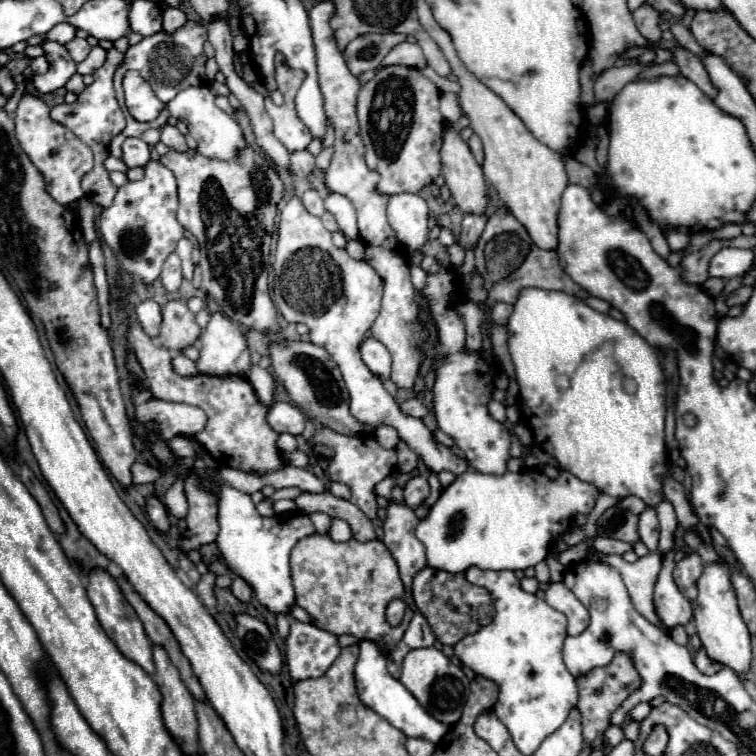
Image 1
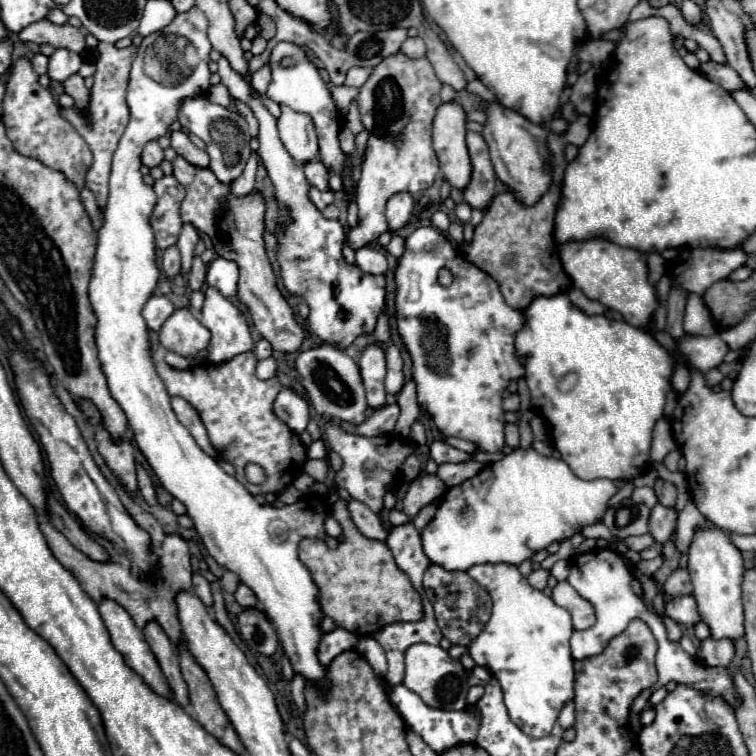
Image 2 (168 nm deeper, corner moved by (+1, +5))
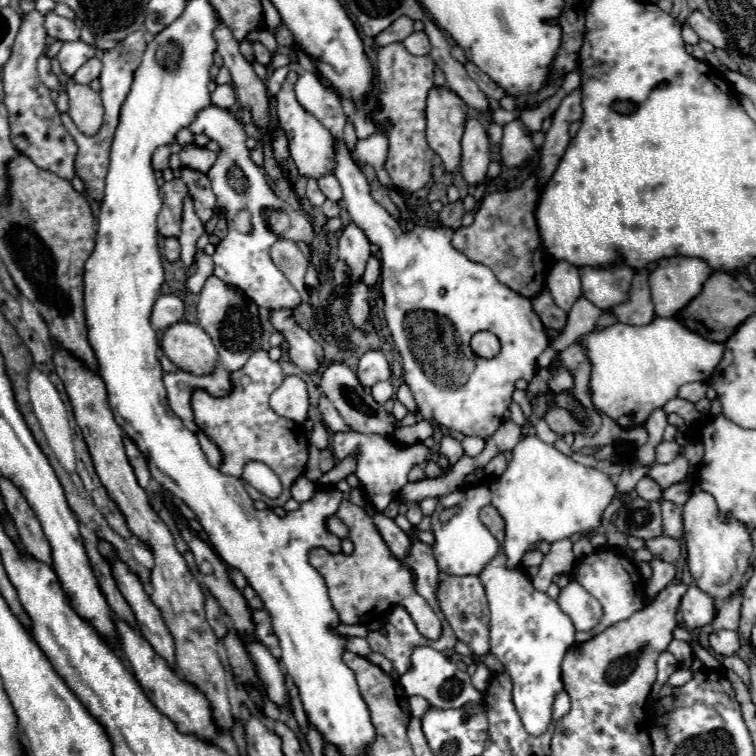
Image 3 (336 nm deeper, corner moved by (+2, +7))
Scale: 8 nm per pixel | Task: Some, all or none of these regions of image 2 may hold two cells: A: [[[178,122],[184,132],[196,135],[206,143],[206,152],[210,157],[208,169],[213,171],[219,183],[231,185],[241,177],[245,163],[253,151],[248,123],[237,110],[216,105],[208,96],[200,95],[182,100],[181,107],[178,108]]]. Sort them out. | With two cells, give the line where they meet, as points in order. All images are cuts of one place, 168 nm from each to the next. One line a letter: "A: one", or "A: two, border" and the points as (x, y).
A: one

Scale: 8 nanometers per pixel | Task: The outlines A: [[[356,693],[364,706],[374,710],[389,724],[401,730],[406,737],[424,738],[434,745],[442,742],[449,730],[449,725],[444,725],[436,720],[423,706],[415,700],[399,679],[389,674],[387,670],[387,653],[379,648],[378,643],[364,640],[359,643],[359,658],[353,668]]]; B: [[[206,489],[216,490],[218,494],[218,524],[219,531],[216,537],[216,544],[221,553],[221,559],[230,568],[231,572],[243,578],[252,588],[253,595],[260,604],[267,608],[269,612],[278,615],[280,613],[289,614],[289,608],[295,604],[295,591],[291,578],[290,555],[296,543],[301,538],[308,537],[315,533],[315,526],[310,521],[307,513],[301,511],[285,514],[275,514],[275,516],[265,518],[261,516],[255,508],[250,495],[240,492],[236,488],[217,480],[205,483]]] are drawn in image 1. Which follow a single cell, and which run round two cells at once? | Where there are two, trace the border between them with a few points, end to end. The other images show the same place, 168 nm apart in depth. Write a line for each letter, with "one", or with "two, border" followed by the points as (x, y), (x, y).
A: one
B: one

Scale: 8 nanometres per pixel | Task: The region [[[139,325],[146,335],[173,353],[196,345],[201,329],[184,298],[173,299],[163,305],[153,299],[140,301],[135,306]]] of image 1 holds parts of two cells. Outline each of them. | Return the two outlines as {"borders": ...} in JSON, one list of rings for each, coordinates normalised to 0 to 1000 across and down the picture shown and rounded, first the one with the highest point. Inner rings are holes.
{"borders":[[[[243,394],[229,396],[213,403],[214,427],[206,454],[229,467],[239,467],[243,460],[259,456],[266,435]]],[[[196,396],[183,399],[179,407],[184,430],[193,443],[208,447],[214,427],[213,403],[202,396]]]]}

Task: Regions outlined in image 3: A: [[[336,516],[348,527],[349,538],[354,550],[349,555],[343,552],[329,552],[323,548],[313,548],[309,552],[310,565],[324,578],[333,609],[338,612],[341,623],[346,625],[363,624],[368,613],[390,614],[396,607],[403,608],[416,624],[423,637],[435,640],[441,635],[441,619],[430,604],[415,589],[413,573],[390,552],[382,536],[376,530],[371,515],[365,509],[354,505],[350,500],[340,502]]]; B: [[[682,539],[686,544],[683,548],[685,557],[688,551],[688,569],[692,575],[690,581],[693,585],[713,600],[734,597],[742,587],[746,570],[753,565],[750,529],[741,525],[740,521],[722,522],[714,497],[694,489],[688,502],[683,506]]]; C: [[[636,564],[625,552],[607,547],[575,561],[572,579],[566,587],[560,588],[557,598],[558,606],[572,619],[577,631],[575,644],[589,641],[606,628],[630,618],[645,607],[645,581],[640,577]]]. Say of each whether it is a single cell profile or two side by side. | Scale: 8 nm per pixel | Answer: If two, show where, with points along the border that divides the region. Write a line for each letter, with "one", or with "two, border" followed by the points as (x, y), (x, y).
A: one
B: one
C: two, border (572, 579), (579, 582), (602, 608), (602, 614), (594, 626), (588, 630), (577, 632)

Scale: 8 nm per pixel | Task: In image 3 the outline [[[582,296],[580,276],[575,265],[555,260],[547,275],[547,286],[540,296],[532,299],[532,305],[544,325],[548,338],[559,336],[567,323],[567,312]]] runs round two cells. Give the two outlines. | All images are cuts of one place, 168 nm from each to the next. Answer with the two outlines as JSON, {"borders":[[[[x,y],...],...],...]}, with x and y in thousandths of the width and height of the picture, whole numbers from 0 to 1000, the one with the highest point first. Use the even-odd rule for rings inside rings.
{"borders":[[[[734,344],[724,364],[724,382],[735,405],[753,413],[759,399],[770,392],[767,365],[761,351]]],[[[724,380],[718,382],[714,392],[704,396],[704,403],[717,423],[720,439],[725,442],[725,447],[731,448],[739,444],[739,437],[745,437],[750,427],[750,413],[735,405]]]]}

